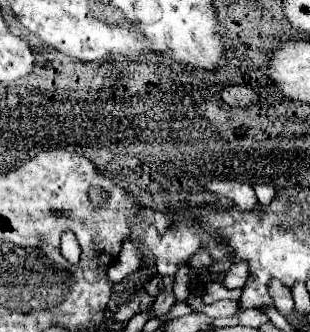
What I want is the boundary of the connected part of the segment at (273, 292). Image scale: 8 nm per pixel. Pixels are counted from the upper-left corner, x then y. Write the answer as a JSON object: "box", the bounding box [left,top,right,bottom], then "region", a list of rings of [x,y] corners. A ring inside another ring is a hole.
{"box":[270,280,294,316],"region":[[[272,280],[270,282],[270,296],[274,298],[274,304],[280,312],[284,312],[286,316],[292,312],[294,308],[294,300],[292,300],[292,294],[286,286],[282,286],[278,280]]]}

